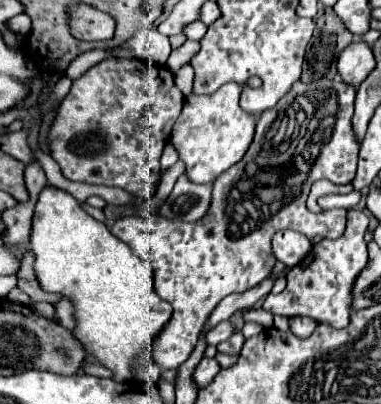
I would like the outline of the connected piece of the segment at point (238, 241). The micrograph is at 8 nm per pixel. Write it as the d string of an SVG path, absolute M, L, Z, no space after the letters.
M319 79L311 83L297 81L291 91L273 107L261 113L257 121L255 139L245 153L245 159L231 167L213 185L213 203L209 215L197 223L173 221L161 215L151 219L145 217L123 217L115 221L111 233L125 241L137 255L149 261L155 269L155 289L157 293L173 305L173 319L165 325L157 343L153 343L153 357L161 369L177 369L185 359L189 359L201 327L209 317L209 311L227 297L229 293L243 293L253 289L263 279L271 275L275 257L271 253L271 239L281 229L293 229L305 233L309 239L323 235L327 239L337 239L345 231L347 209L331 209L329 213L311 213L305 207L311 185L317 179L329 179L335 185L347 185L353 181L357 171L359 143L353 133L353 103L357 89L339 79Z

